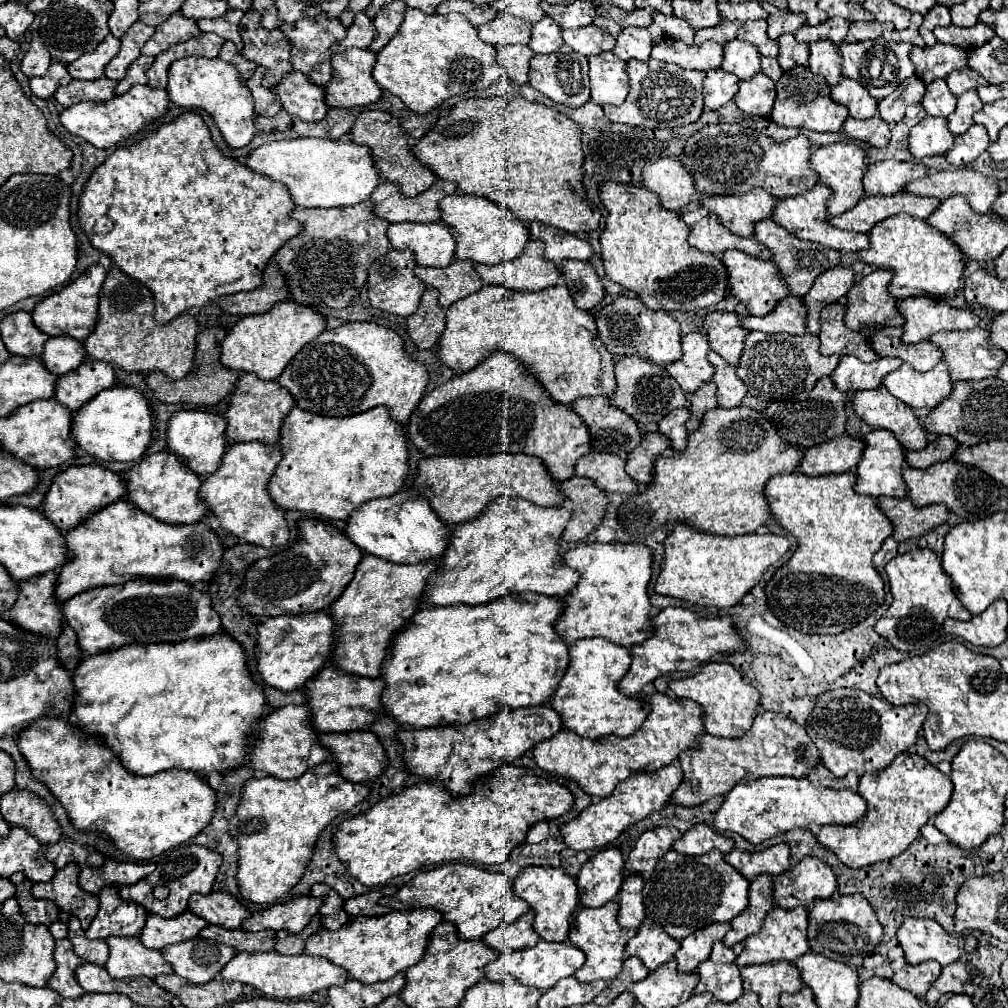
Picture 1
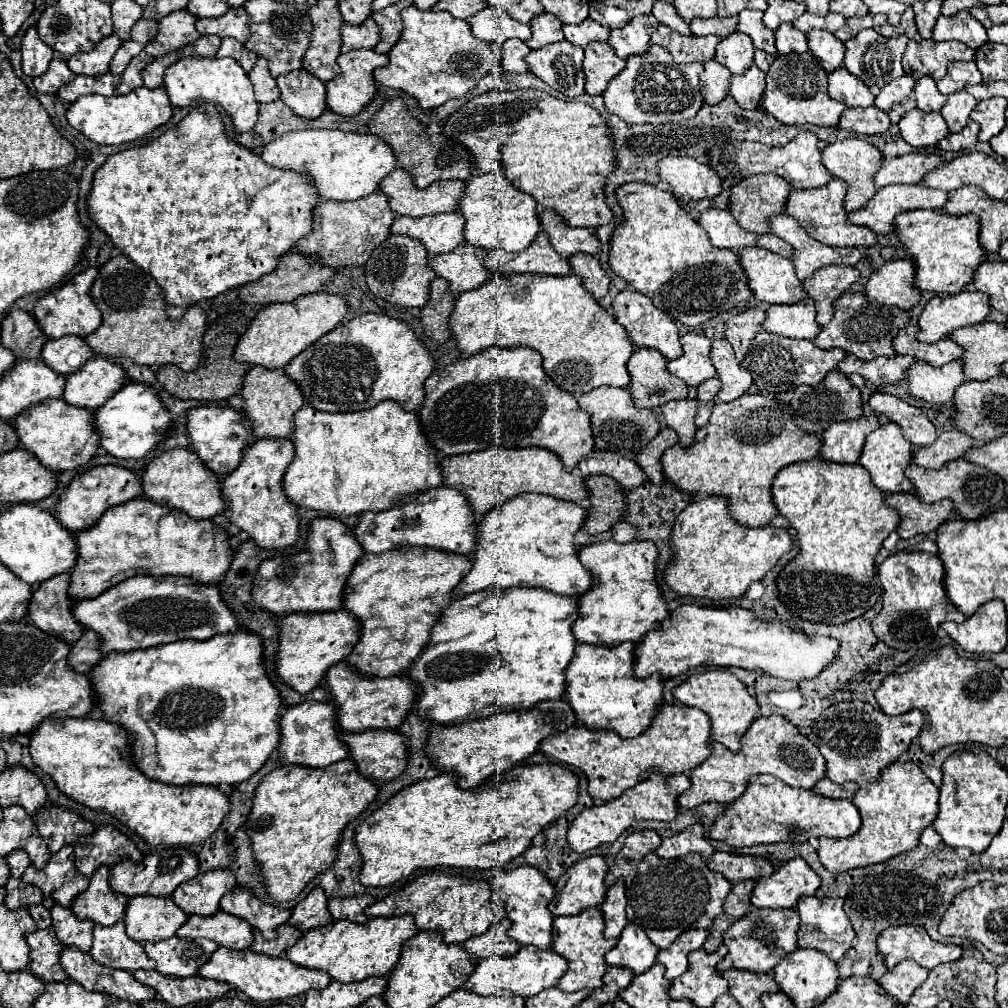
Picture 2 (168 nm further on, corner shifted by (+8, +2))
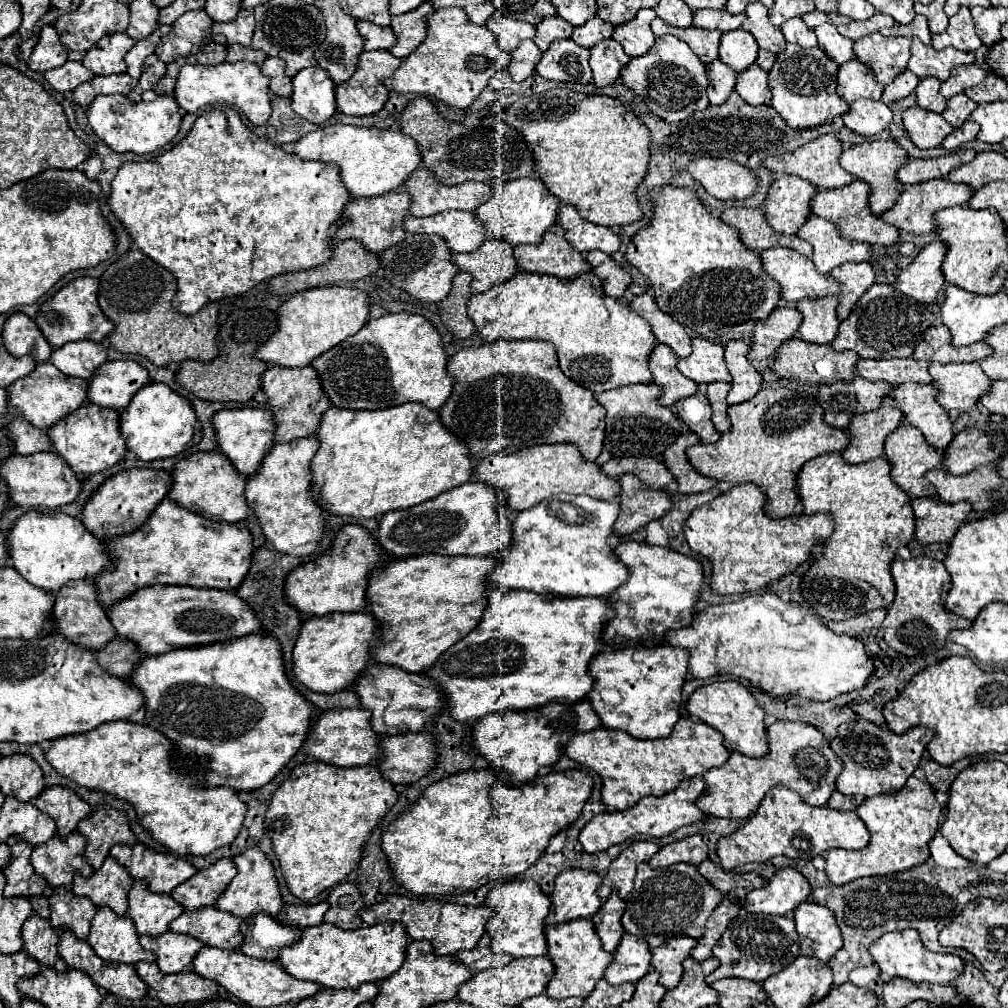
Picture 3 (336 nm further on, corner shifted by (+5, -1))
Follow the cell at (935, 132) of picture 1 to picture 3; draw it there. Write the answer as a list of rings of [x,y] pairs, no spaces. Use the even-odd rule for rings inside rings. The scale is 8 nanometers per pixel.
[[[911,107],[903,113],[903,125],[909,133],[909,139],[919,149],[933,149],[941,145],[941,141],[953,131],[953,127],[933,111],[925,111],[921,107]]]

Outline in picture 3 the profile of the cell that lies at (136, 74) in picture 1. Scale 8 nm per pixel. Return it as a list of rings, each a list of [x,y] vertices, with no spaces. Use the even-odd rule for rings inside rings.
[[[149,55],[143,63],[143,69],[141,69],[141,77],[139,77],[139,83],[137,87],[127,95],[131,101],[139,101],[141,99],[141,93],[151,89],[153,83],[157,83],[159,77],[163,77],[165,73],[165,63],[157,59],[157,55]]]

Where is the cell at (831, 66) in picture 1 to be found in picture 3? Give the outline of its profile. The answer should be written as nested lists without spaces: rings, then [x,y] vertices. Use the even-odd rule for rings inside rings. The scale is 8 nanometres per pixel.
[[[825,23],[825,25],[815,27],[815,35],[819,39],[819,47],[823,47],[825,55],[831,57],[837,65],[843,65],[855,57],[853,41],[839,35],[839,31],[833,23]]]

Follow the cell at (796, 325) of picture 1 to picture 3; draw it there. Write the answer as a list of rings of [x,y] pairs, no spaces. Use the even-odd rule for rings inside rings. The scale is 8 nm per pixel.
[[[835,295],[799,301],[797,311],[803,315],[803,323],[799,325],[795,337],[809,343],[831,343],[839,327],[835,307],[837,307]]]

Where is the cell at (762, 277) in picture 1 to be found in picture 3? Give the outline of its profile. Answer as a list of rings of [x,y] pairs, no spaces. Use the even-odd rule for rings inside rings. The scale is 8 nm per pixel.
[[[793,249],[761,251],[763,271],[779,283],[783,301],[817,299],[839,293],[839,283],[831,275],[819,275],[809,257]]]

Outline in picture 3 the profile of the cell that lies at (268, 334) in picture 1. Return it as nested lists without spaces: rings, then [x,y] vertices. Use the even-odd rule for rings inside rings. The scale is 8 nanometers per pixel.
[[[319,287],[291,295],[277,313],[277,331],[255,351],[259,361],[281,367],[305,367],[323,351],[357,333],[369,319],[367,293],[347,287]]]

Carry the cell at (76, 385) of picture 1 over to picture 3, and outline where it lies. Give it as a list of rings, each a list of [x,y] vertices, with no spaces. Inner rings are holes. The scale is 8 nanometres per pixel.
[[[105,361],[87,383],[87,401],[121,411],[145,383],[149,383],[149,375],[139,363]]]

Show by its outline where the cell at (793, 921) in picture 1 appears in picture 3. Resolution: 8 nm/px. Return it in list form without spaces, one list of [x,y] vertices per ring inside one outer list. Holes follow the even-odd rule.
[[[741,911],[713,947],[713,955],[721,961],[721,965],[717,971],[707,975],[705,981],[709,985],[715,979],[725,977],[743,977],[763,983],[767,977],[783,971],[787,965],[793,963],[793,959],[797,959],[799,935],[795,931],[795,921],[791,917],[771,917],[771,915],[757,917],[755,913]]]

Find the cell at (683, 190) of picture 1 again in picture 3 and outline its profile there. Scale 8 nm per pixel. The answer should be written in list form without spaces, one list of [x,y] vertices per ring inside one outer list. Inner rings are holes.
[[[701,157],[687,165],[687,173],[715,199],[745,199],[755,187],[757,179],[749,169],[731,161],[731,159],[715,159]]]

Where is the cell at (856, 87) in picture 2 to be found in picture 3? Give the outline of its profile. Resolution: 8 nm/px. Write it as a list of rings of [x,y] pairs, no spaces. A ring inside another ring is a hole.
[[[855,59],[849,63],[843,63],[837,73],[837,95],[845,103],[853,103],[857,99],[881,99],[883,85],[875,83],[871,71],[857,63]]]

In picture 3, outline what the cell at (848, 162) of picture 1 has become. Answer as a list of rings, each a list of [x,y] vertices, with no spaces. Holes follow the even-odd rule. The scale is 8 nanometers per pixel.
[[[895,141],[857,143],[857,145],[851,145],[849,149],[843,149],[843,153],[839,157],[839,165],[845,171],[851,171],[851,175],[855,175],[855,179],[861,179],[861,181],[865,181],[871,187],[869,205],[871,205],[871,211],[875,215],[879,215],[887,207],[893,207],[895,205],[895,199],[899,197],[899,191],[903,189],[901,183],[897,183],[897,179],[895,179],[895,171],[905,161],[907,161],[907,153]]]

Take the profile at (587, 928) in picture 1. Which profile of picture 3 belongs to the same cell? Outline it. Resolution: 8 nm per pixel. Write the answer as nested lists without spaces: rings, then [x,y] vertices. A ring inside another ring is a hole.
[[[575,919],[567,923],[547,925],[545,929],[549,943],[549,957],[555,965],[555,977],[547,985],[547,995],[555,999],[567,997],[589,997],[595,989],[595,983],[603,977],[605,967],[613,961],[613,953],[607,953],[601,947],[599,935],[591,919]]]

